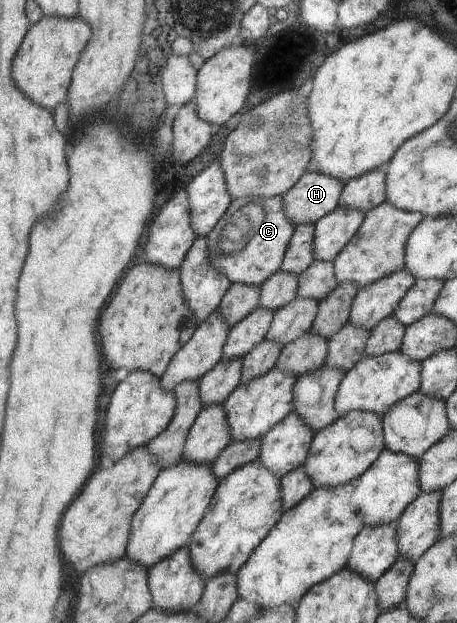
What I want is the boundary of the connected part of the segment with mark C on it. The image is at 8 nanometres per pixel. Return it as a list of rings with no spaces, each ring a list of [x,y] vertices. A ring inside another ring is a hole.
[[[282,196],[247,197],[233,199],[228,211],[215,225],[213,231],[207,235],[208,253],[211,263],[225,274],[231,283],[239,282],[247,285],[261,285],[270,275],[273,275],[282,267],[286,252],[289,249],[290,241],[294,237],[297,227],[291,224],[284,211]]]

